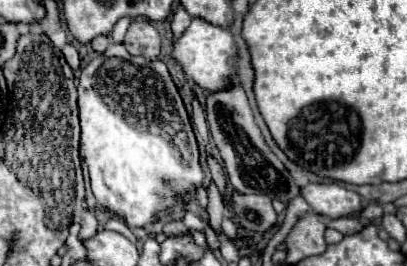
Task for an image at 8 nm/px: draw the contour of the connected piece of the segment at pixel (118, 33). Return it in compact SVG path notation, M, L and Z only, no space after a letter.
M124 17L124 19L120 19L120 21L116 23L116 27L112 29L110 37L112 37L116 43L120 43L120 41L124 39L124 35L126 35L126 29L128 29L128 23L132 23L132 19L130 19L130 17Z

